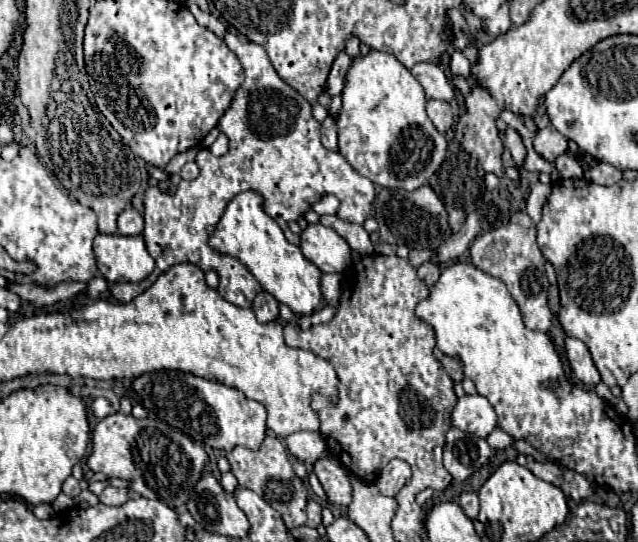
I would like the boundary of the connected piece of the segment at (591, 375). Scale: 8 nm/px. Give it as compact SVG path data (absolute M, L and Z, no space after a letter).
M567 338L565 348L567 348L567 358L569 358L569 364L571 364L575 376L583 384L589 384L589 386L599 384L601 378L599 378L599 372L595 368L595 362L593 362L585 342L581 342L577 338Z

